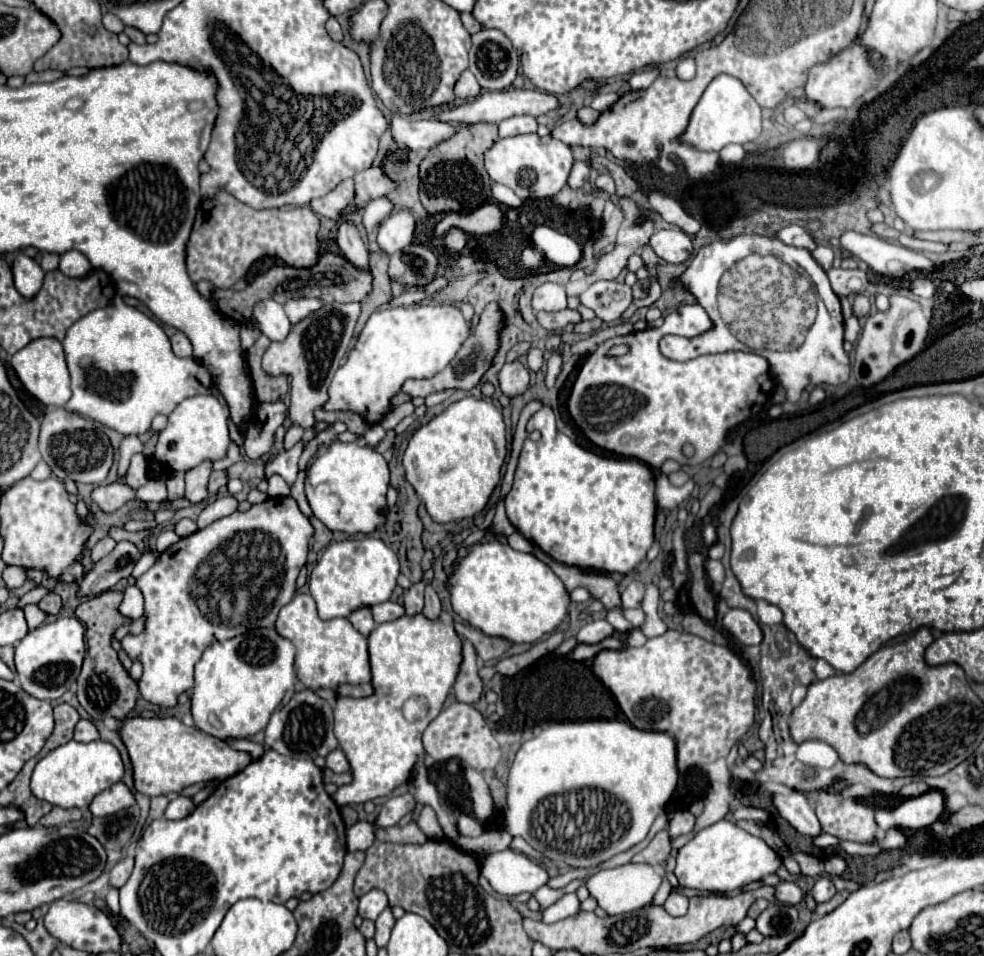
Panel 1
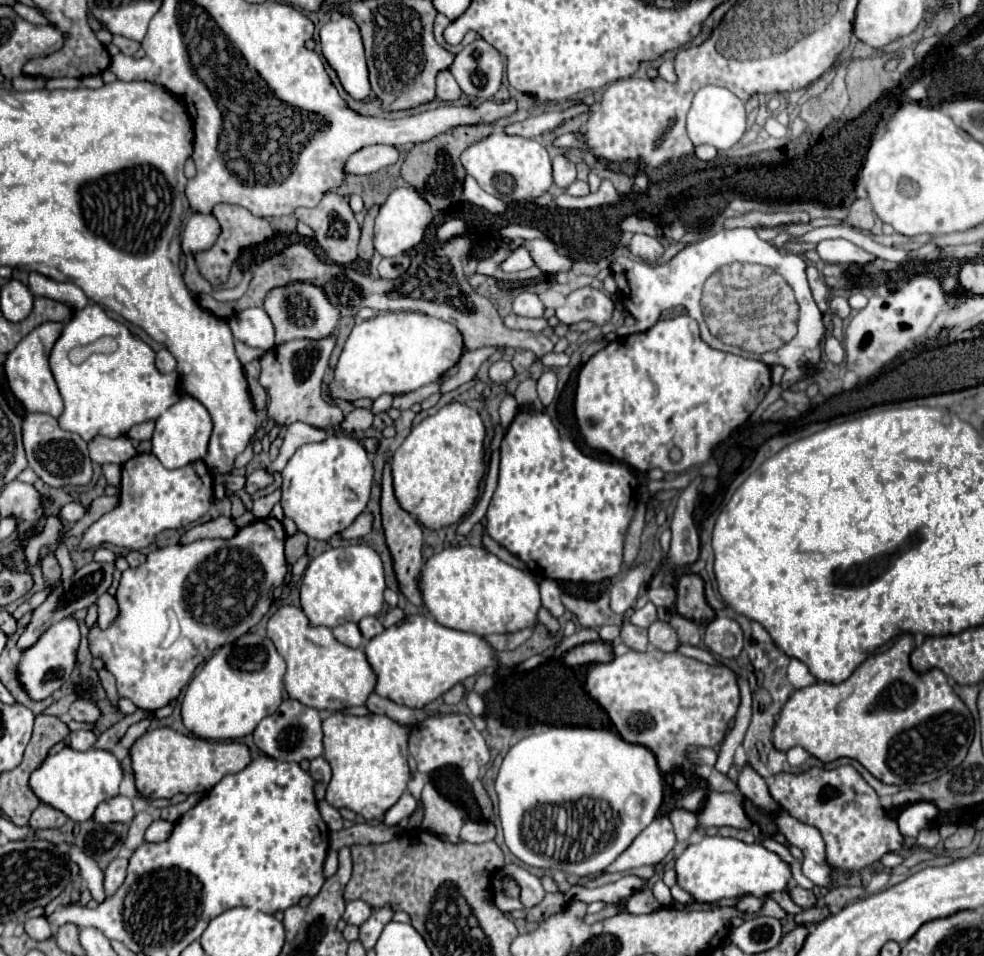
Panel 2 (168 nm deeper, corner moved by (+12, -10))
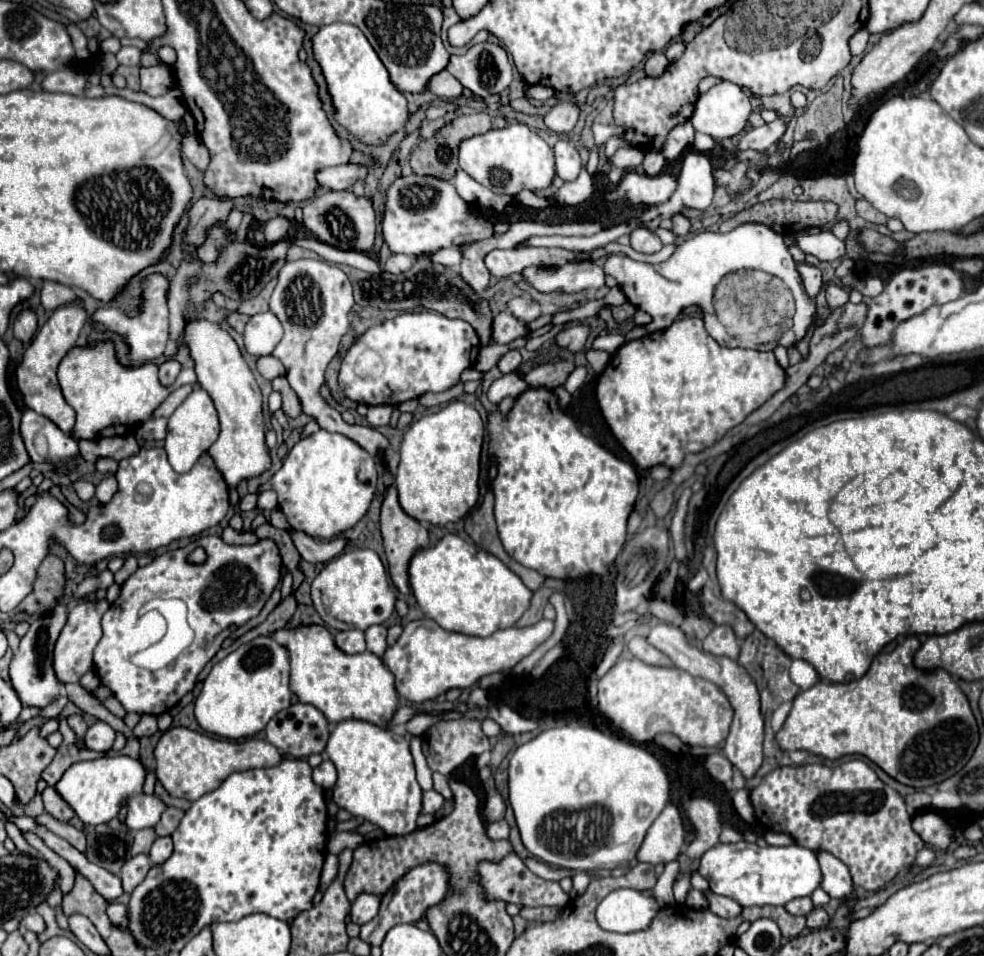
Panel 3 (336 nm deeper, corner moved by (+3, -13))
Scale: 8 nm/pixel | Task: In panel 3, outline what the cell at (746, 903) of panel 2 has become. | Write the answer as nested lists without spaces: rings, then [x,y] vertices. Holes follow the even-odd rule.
[[[705,892],[705,894],[707,894],[707,900],[709,900],[709,910],[713,910],[715,914],[719,914],[723,918],[737,918],[743,912],[741,904],[737,904],[731,898],[717,896],[717,894],[711,894],[711,892]]]

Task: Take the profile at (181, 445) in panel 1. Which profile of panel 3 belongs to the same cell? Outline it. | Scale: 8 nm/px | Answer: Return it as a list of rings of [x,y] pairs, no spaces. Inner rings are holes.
[[[195,388],[185,402],[169,416],[169,426],[167,426],[167,438],[165,438],[165,450],[169,456],[169,464],[173,466],[175,472],[183,474],[193,468],[197,458],[209,450],[209,446],[217,440],[219,436],[219,420],[217,420],[217,410],[209,398],[209,394],[203,388]]]

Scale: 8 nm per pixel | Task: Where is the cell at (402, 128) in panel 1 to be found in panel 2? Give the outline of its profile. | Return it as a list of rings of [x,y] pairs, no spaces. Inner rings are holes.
[[[370,145],[354,155],[350,155],[344,163],[344,173],[346,175],[370,175],[376,173],[382,167],[388,167],[396,163],[398,151],[390,145]]]

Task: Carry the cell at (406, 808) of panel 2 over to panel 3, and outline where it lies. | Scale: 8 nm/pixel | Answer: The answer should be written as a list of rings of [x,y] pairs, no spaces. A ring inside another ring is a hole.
[[[435,790],[423,792],[423,806],[421,806],[421,814],[435,814],[443,804],[443,796],[437,794]]]

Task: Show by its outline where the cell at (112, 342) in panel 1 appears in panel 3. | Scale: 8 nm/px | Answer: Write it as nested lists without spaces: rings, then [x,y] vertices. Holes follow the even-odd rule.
[[[95,340],[85,346],[71,348],[61,360],[57,376],[67,404],[77,414],[73,436],[85,440],[125,436],[127,432],[149,420],[159,404],[175,390],[175,386],[161,386],[155,362],[145,362],[141,366],[123,366],[115,356],[113,340]]]

